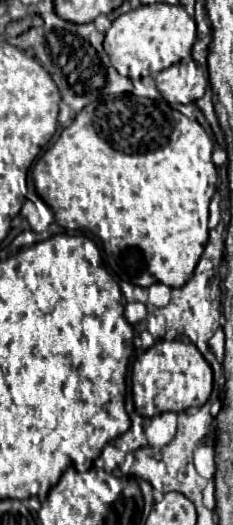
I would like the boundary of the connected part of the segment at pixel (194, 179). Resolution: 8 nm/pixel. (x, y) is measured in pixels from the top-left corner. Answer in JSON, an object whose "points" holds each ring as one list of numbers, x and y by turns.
{"points":[[131,93,109,95,109,97,101,97,101,101,93,101,93,105,87,105,75,117,73,125,63,129,57,143,45,151,43,165,41,165,41,159,37,161,37,165,33,169,33,179,35,179,37,195,53,209,55,221,63,229,67,229,67,231,89,231,101,239,103,249,105,249,105,263,119,279,133,283,133,285,139,285,139,287,151,287,153,283,163,283,169,287,181,287,193,275,193,271,195,271,195,267,197,267,197,263,205,251,207,239,209,239,209,229,207,229,209,201,213,199,213,195,217,191,217,167,211,161,211,151,213,151,213,139,207,135,207,131,195,119,187,119,183,113,171,109,169,103,159,93,155,95,155,99,135,97]]}

